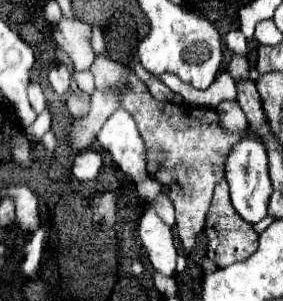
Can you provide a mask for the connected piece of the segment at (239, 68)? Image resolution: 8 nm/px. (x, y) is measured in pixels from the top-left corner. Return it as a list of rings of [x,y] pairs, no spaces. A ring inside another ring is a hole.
[[[234,56],[232,58],[232,62],[228,64],[228,68],[226,68],[228,72],[230,72],[230,76],[238,82],[238,80],[244,80],[244,78],[248,78],[248,60],[246,60],[246,56]]]

